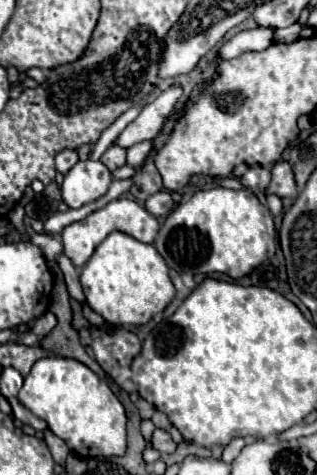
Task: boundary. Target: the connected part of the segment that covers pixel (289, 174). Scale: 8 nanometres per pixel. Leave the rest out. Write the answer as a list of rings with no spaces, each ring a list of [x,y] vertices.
[[[287,161],[275,163],[271,173],[273,173],[273,179],[271,179],[269,187],[259,196],[259,200],[262,203],[266,202],[267,194],[277,195],[277,197],[297,197],[299,191],[295,187],[293,171],[291,171],[291,165]]]

